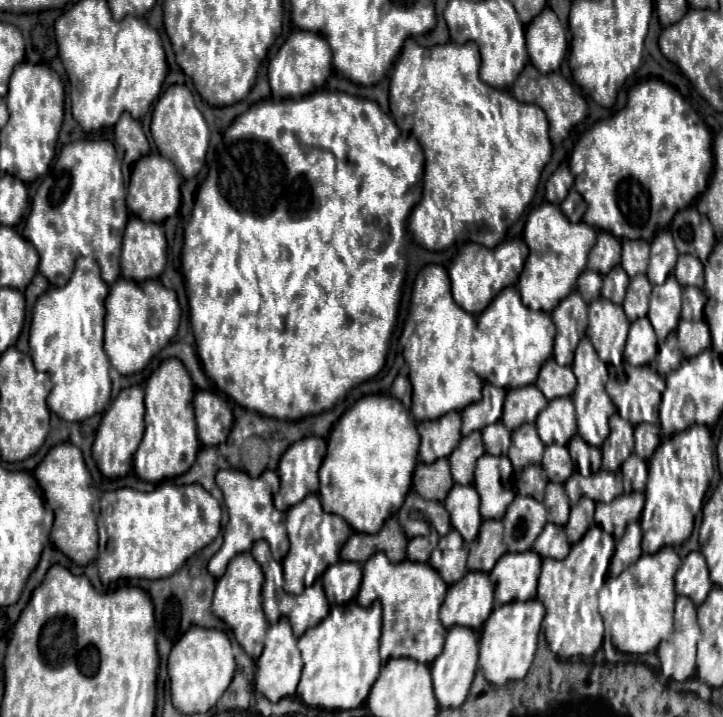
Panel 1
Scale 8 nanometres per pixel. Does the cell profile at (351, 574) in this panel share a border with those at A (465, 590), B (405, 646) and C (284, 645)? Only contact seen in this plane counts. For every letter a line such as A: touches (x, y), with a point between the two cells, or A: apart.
A: apart
B: touches (360, 582)
C: apart

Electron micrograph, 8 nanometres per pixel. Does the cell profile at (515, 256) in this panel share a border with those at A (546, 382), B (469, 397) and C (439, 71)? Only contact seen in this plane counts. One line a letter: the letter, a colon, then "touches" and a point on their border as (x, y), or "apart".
A: apart
B: touches (454, 299)
C: touches (482, 245)

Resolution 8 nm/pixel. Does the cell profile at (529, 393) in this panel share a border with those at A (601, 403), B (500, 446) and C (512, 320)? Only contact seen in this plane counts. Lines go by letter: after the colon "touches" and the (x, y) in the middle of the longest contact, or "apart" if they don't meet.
A: apart
B: touches (505, 426)
C: touches (521, 386)

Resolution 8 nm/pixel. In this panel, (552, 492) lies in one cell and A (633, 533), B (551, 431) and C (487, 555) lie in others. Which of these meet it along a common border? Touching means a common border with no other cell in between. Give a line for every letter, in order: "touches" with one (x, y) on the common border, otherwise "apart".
A: apart
B: apart
C: apart

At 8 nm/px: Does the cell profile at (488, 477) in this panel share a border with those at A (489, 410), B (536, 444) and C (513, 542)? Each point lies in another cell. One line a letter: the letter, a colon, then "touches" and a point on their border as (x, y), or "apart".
A: apart
B: touches (510, 462)
C: touches (508, 507)

